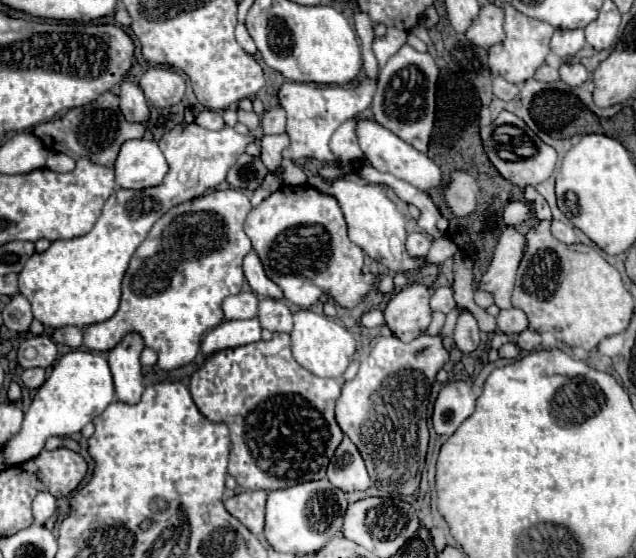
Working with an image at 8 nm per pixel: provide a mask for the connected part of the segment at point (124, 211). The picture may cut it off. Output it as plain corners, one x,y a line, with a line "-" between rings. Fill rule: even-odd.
177,123
159,139
159,147
169,163
169,173
157,187
129,191
117,189
105,201
95,227
75,239
53,241
45,253
35,253
19,273
19,293
29,299
33,317
45,327
75,325
85,329
89,325
107,321
119,309
121,279
127,271
129,259
137,245
147,237
153,223
171,207
201,197
225,181
227,171
237,157
245,153
249,143
257,137
241,135
233,127
209,131
197,123

